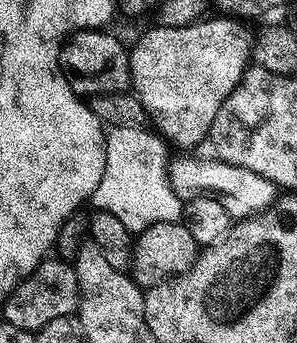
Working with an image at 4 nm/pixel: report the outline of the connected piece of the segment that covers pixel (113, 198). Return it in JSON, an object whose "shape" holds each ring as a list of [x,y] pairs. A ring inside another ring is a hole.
{"shape":[[[134,126],[107,129],[106,170],[102,170],[102,182],[98,182],[98,190],[90,198],[97,209],[114,214],[133,234],[158,222],[177,222],[184,214],[185,201],[178,198],[168,177],[169,145],[163,136],[148,131],[147,127]]]}

